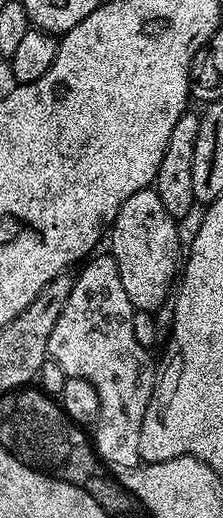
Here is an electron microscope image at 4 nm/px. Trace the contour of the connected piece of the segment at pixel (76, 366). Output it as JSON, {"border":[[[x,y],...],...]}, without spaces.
{"border":[[[111,254],[100,255],[93,255],[79,269],[81,272],[75,273],[73,289],[50,333],[48,355],[51,360],[58,362],[58,366],[62,366],[65,377],[86,378],[86,382],[98,390],[100,413],[94,425],[94,447],[99,459],[115,470],[139,468],[142,463],[138,450],[138,442],[142,439],[142,418],[146,418],[146,406],[150,406],[158,364],[154,356],[152,360],[153,353],[134,338],[134,309],[122,286],[116,260]]]}

